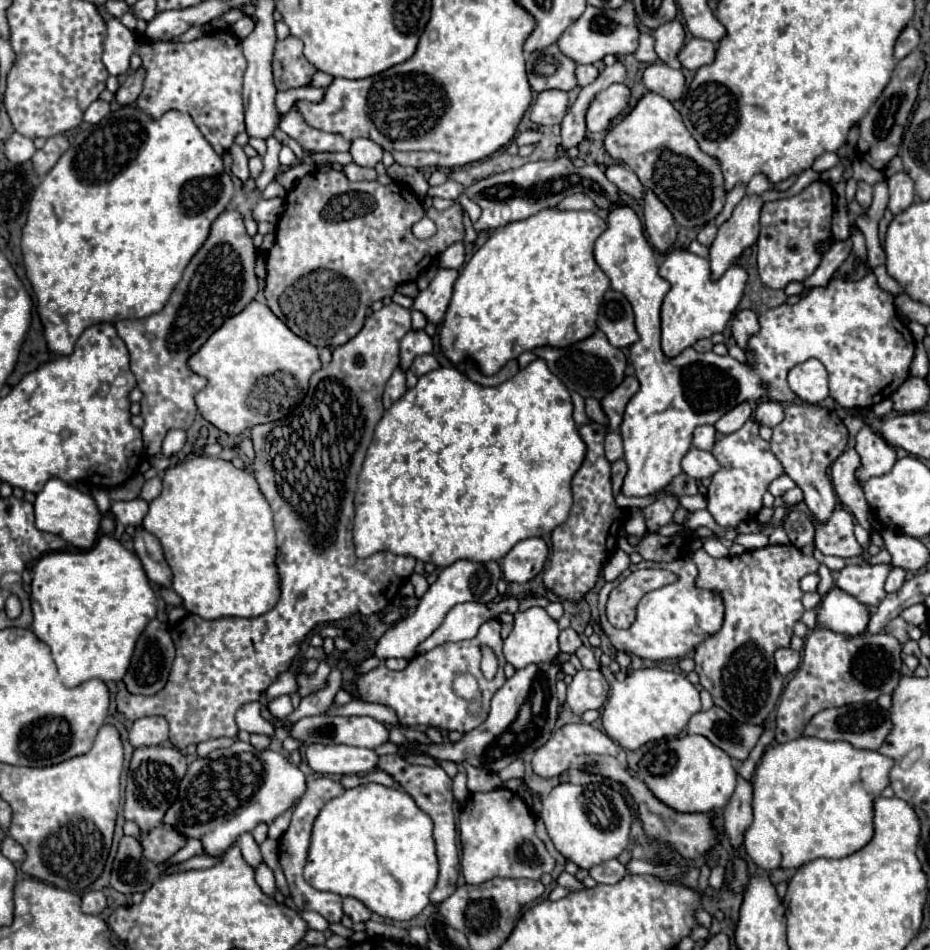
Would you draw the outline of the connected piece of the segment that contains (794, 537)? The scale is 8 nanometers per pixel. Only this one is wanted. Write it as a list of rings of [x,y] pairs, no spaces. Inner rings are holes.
[[[792,509],[788,513],[782,527],[784,527],[786,535],[790,537],[790,543],[800,547],[800,549],[814,541],[814,523],[806,513],[802,513],[798,509]]]

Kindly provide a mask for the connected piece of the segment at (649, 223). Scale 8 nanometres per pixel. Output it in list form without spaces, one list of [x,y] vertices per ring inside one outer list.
[[[650,189],[644,191],[644,225],[652,247],[658,251],[668,251],[674,245],[678,225],[668,207]]]

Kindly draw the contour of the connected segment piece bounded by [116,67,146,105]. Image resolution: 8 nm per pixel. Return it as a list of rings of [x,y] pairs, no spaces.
[[[140,67],[136,71],[132,71],[128,75],[128,79],[120,85],[120,89],[116,91],[116,101],[120,105],[130,105],[138,99],[140,91],[142,91],[142,81],[144,81],[144,75],[146,75],[146,69]]]

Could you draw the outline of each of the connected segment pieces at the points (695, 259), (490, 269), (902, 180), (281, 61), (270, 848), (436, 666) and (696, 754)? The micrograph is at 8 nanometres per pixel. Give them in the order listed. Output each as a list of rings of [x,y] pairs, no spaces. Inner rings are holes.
[[[672,249],[660,265],[660,275],[672,285],[662,303],[662,351],[666,357],[676,357],[702,337],[722,333],[740,305],[748,279],[746,269],[734,263],[718,281],[712,281],[708,261],[688,249]]]
[[[552,207],[552,209],[542,209],[540,213],[524,219],[524,221],[514,221],[514,223],[508,223],[508,225],[496,229],[488,237],[488,241],[462,267],[462,273],[458,275],[458,279],[454,283],[454,295],[450,299],[450,307],[446,311],[446,317],[442,321],[442,331],[440,331],[440,345],[446,353],[446,357],[456,365],[460,365],[464,359],[472,359],[484,375],[494,375],[510,359],[516,359],[524,351],[532,351],[532,349],[544,347],[544,345],[568,347],[572,343],[578,343],[578,341],[590,337],[596,331],[596,317],[598,317],[598,307],[600,307],[602,295],[610,289],[610,281],[608,281],[606,273],[594,261],[594,243],[606,231],[606,227],[608,227],[606,221],[602,217],[598,217],[594,211],[562,211],[558,207]]]
[[[896,173],[888,177],[890,187],[890,203],[888,209],[898,215],[914,203],[914,181],[906,173]]]
[[[288,35],[286,39],[276,41],[272,71],[276,89],[286,91],[308,85],[316,73],[316,67],[302,55],[302,41]]]
[[[266,839],[262,845],[260,845],[260,851],[262,851],[262,857],[264,857],[264,863],[274,871],[276,875],[276,883],[278,883],[278,889],[288,895],[288,885],[284,881],[284,873],[280,869],[280,863],[278,863],[278,841],[274,839]]]
[[[496,619],[486,621],[474,639],[458,641],[458,643],[442,643],[442,645],[434,647],[432,651],[426,651],[422,655],[412,657],[408,661],[408,667],[402,671],[390,671],[384,667],[384,663],[380,663],[376,669],[362,675],[354,683],[354,691],[362,701],[382,703],[382,705],[392,707],[402,725],[408,725],[408,727],[430,725],[430,727],[438,727],[438,729],[446,729],[446,731],[460,731],[460,733],[472,731],[474,727],[482,725],[486,721],[486,713],[490,709],[490,699],[506,681],[506,677],[504,677],[506,659],[502,655],[500,627],[502,627],[500,621],[496,621]],[[480,645],[492,647],[494,653],[498,655],[500,667],[498,667],[498,673],[492,681],[484,679],[484,675],[480,671]],[[460,673],[472,673],[478,679],[480,699],[482,699],[482,715],[480,717],[468,715],[468,709],[466,709],[468,703],[464,699],[460,699],[452,689],[452,681]]]
[[[682,735],[672,739],[662,739],[654,743],[638,763],[638,777],[646,783],[656,799],[666,803],[678,813],[710,813],[712,809],[722,809],[736,789],[736,767],[734,761],[720,749],[714,747],[702,735]]]

